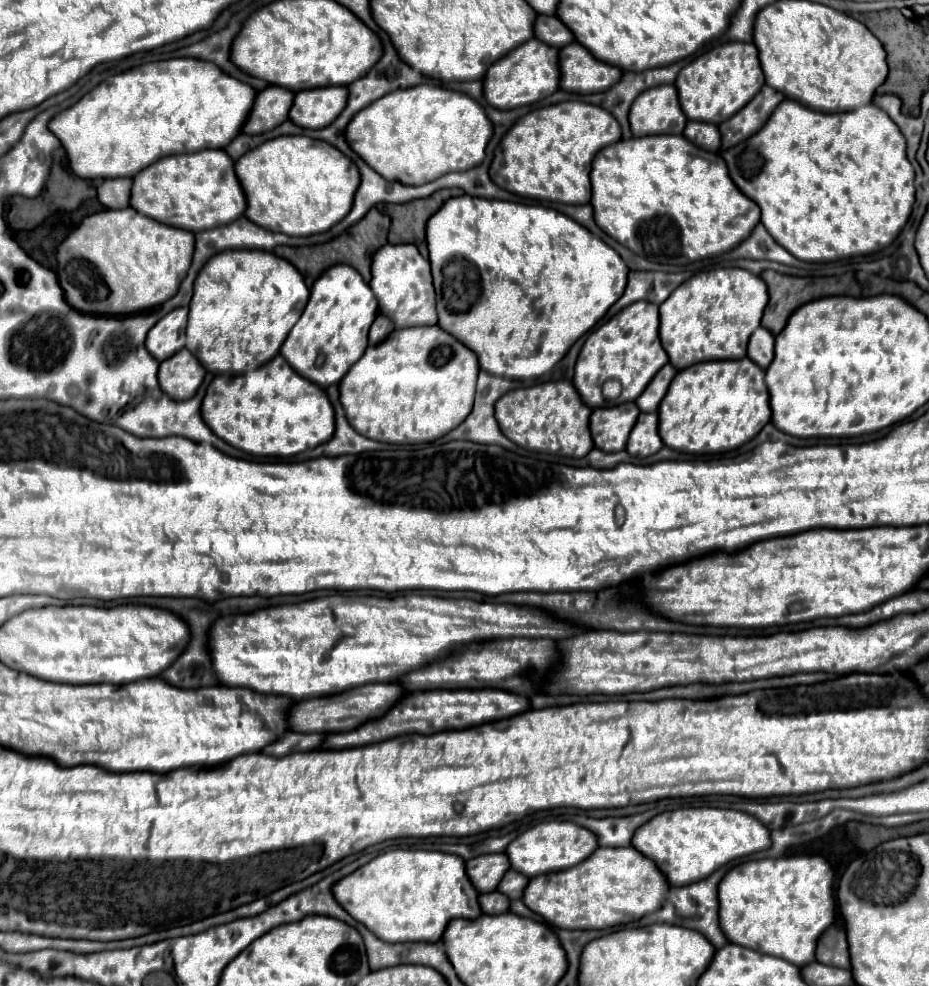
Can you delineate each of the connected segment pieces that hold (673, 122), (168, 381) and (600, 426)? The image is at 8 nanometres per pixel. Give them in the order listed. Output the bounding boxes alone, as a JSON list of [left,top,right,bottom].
[[629,85,687,137],[159,349,205,401],[589,403,641,453]]

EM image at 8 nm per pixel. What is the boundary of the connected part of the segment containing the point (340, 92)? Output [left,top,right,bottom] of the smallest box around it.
[289,87,347,129]

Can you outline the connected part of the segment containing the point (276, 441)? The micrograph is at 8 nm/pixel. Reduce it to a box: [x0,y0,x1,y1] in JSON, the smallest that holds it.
[201,355,335,457]

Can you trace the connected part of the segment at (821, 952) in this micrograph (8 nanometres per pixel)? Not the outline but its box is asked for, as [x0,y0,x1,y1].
[815,927,849,969]

